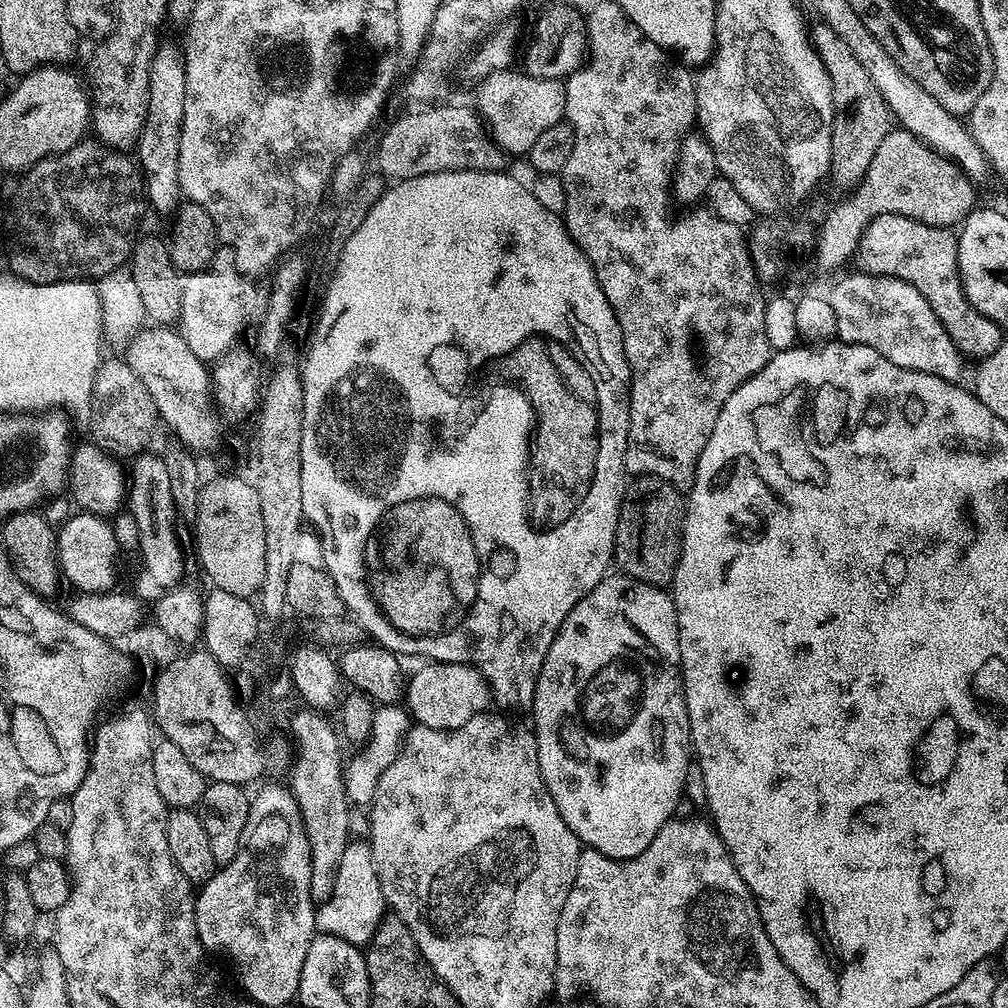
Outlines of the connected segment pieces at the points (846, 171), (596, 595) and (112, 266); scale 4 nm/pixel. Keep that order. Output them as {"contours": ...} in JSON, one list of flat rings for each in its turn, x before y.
{"contours":[[[817,22,811,25,810,39,818,58,822,58,822,66,826,66,826,74,830,74,830,90,832,91,832,163,830,172,840,184,854,186,859,183,866,170,870,170,870,158,882,146,882,138,894,127,894,117,888,110,888,104,878,94,878,86,874,86,870,74,866,74,862,62,854,58,854,50,846,46,828,24]],[[623,574,605,575,604,579,590,590,566,614,546,658,542,662,542,670,536,679,536,689,530,715,536,723,534,735,538,746,538,762,542,770,542,778,546,782,546,790,550,790,550,798,554,798,554,806,558,806,558,814,574,830,581,845,596,848,604,856,612,860,629,860,650,842,654,842,654,834,662,830,666,821,673,819,675,807,684,795,684,779,690,763,690,749,692,735,688,725,688,711,684,701,684,678,680,670,680,639,678,638,678,622,676,621,676,607,671,595,664,588,656,588,646,582,638,582,634,578]],[[85,138,62,154,39,160,19,177,20,185,12,192,12,217,8,220,11,275,35,284,57,284,63,280,96,282,129,263,132,246,141,231,146,189,139,163,128,155,99,138]]]}

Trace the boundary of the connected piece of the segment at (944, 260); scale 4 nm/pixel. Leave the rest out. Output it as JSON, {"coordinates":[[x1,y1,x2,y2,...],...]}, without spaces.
{"coordinates":[[882,214,866,226,860,239,858,260,864,263,861,264,863,271,872,276,893,276,914,286,914,290,930,302,930,310,948,320,954,314,962,314,962,302,968,301,960,272,954,272,954,241,957,239,950,238,946,228,930,230,930,224,923,224,921,220,898,214]]}

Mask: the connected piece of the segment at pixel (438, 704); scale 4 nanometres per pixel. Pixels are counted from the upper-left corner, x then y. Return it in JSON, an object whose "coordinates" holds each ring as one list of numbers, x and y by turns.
{"coordinates":[[424,662,421,665,409,680,407,677,406,691,402,696,407,715,419,727,443,732,458,730,458,726,466,726,470,718,489,707,488,681,478,669,470,667,469,664]]}

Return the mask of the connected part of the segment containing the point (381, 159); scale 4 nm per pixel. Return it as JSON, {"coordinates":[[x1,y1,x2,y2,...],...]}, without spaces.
{"coordinates":[[444,103,425,107,428,108,425,112,412,112,409,116,400,116,385,130,384,137,376,148,375,171,379,175,389,181,399,182,439,172,498,172,505,167,506,154,493,143,479,115,471,107,459,108,456,104]]}

